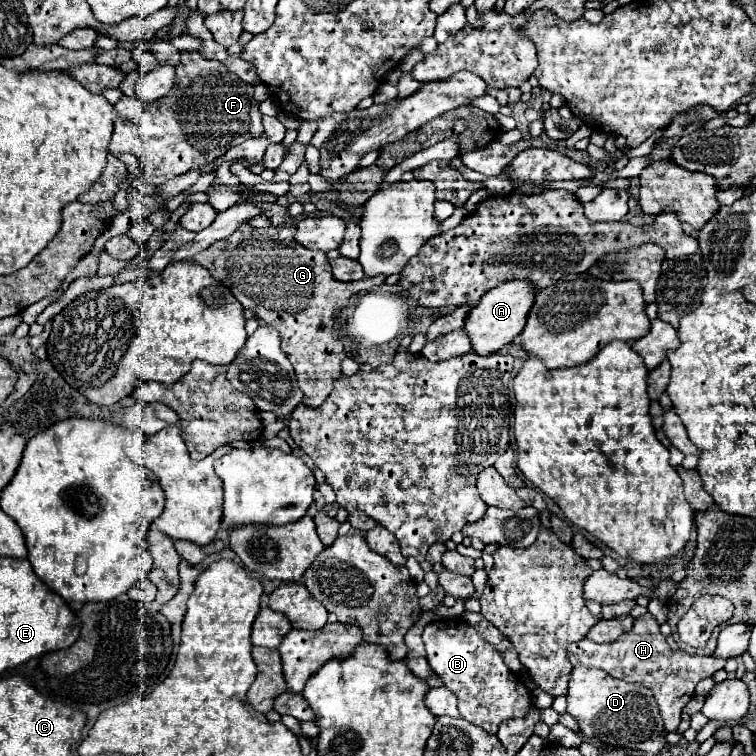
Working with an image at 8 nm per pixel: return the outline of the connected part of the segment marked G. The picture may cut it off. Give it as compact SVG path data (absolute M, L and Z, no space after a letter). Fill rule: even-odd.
M242 225L238 233L232 233L226 241L218 241L210 245L210 249L204 249L202 253L194 255L192 259L206 267L214 279L222 281L234 297L248 309L254 309L256 317L268 325L272 325L282 339L282 351L288 355L290 363L294 365L294 373L298 379L298 385L304 393L304 405L308 407L320 407L326 397L332 391L332 383L342 375L340 363L346 357L344 345L336 337L336 329L340 329L340 311L348 305L350 297L362 291L370 291L372 287L378 287L384 283L386 277L362 277L358 281L342 283L336 281L330 273L330 263L326 259L326 253L318 253L312 249L302 249L294 245L294 229L290 225L282 227L268 227L268 229L254 229L250 225Z

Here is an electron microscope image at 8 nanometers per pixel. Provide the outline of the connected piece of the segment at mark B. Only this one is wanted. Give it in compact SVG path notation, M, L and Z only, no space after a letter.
M464 619L428 623L424 629L424 645L430 667L444 681L444 687L450 687L450 691L456 693L458 709L466 721L482 727L486 733L496 735L502 721L526 717L530 711L530 689L516 673L504 665L498 649L484 641L480 633Z

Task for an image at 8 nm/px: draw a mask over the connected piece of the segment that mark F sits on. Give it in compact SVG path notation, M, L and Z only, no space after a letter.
M180 51L180 65L176 67L176 83L166 93L166 97L154 103L140 103L136 97L122 97L120 105L114 105L114 133L108 145L112 155L132 153L140 159L146 169L146 181L150 185L160 185L172 177L184 175L194 167L204 163L212 163L222 157L228 147L244 143L250 137L262 135L262 113L258 109L258 101L254 99L254 87L244 83L238 75L230 73L220 61L206 59L198 51Z

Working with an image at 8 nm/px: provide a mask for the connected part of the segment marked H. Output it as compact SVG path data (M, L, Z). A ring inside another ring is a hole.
M650 613L634 619L634 629L626 631L610 645L598 645L598 643L592 643L590 639L580 639L576 643L570 643L566 653L572 665L594 665L594 667L604 669L612 677L650 687L660 705L664 725L672 733L678 731L682 709L694 697L694 689L698 681L712 677L716 671L724 669L726 665L726 659L720 659L720 657L712 657L712 655L698 657L682 649L670 649L666 643L666 637L660 633L660 623Z

